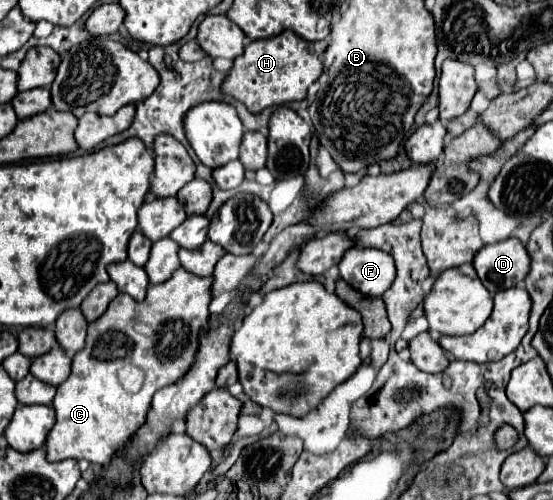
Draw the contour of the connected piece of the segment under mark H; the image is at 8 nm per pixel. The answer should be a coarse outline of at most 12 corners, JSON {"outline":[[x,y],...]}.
{"outline":[[253,40],[221,92],[259,114],[307,98],[327,42]]}

